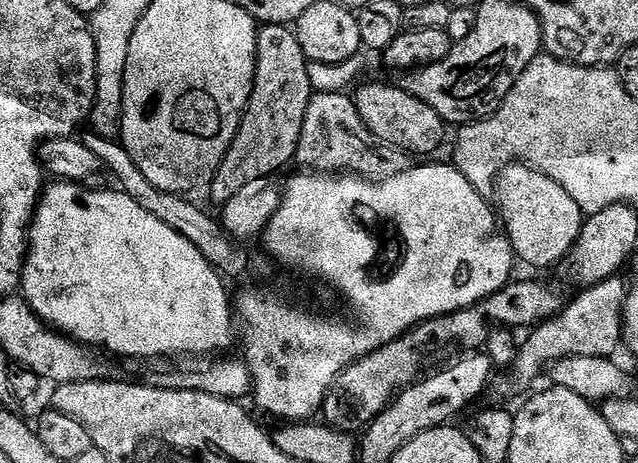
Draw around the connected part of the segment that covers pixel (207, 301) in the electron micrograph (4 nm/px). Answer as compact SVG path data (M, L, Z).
M55 180L39 195L39 205L35 208L35 216L29 227L29 249L27 260L23 264L21 283L22 297L31 305L33 313L60 334L65 334L88 348L108 350L119 358L175 358L178 354L215 354L218 350L229 349L237 342L237 318L233 313L233 298L227 295L228 283L219 271L211 267L209 260L205 260L205 256L201 256L201 252L197 252L197 248L189 244L185 236L173 232L169 224L161 224L157 216L149 216L149 212L145 212L145 208L141 208L137 200L124 194L122 189L86 190L87 188L78 182Z

